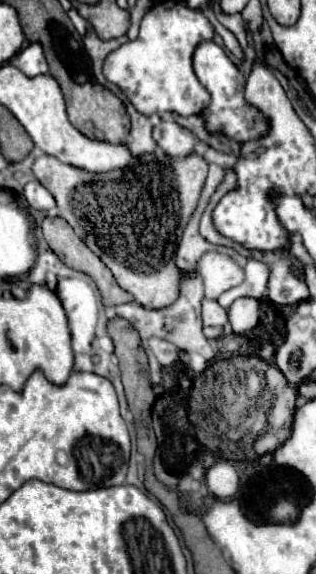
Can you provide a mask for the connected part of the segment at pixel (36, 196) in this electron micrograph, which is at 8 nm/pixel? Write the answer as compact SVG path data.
M31 181L25 185L25 191L23 191L27 203L33 207L33 209L39 209L39 211L49 211L55 207L55 199L53 195L39 183L39 181Z

